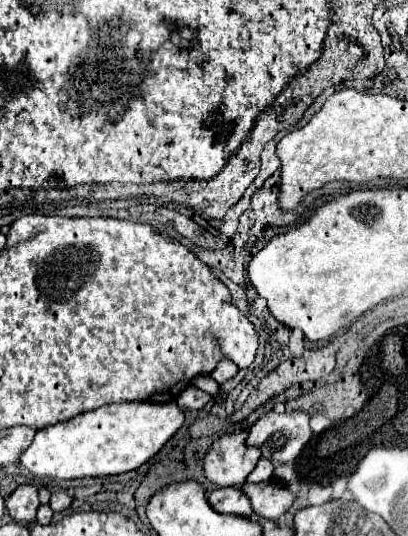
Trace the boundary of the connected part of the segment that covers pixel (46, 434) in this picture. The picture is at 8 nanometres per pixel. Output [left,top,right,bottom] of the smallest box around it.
[20,401,184,479]

